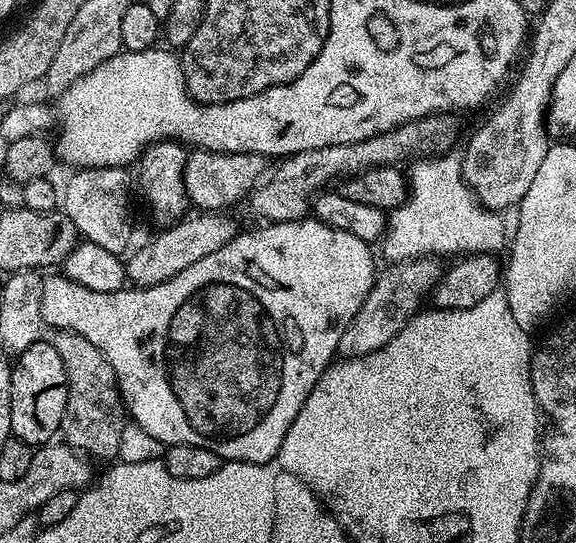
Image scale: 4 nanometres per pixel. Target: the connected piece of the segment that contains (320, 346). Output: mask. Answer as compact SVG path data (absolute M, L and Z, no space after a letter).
M305 216L293 222L269 222L260 224L257 230L241 229L218 252L210 252L210 256L202 256L198 264L190 264L178 276L166 280L157 286L143 288L123 288L114 292L96 292L91 288L67 278L56 272L53 278L45 277L41 284L40 304L41 320L45 327L52 326L53 331L73 330L78 336L90 340L106 360L110 360L110 368L116 373L116 385L120 388L120 396L124 399L127 413L135 425L141 426L146 433L154 436L154 440L165 447L174 444L198 444L202 448L210 448L222 460L230 462L268 462L282 448L282 440L286 440L286 432L290 432L290 424L298 416L302 404L306 404L306 396L318 384L318 380L333 365L337 357L338 340L342 340L342 332L350 320L362 308L366 296L372 291L374 275L378 266L372 263L373 247L367 242L358 240L345 230L322 224L315 216Z

